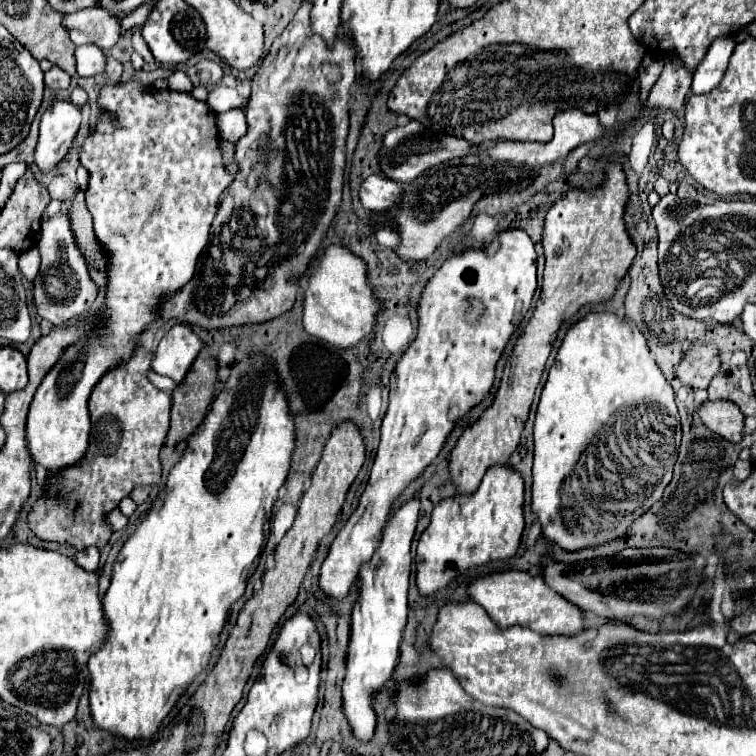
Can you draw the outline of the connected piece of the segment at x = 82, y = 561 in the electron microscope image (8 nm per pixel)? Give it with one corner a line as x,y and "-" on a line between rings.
89,546
89,548
85,548
83,552
77,552
75,558
77,558
77,564
79,564
81,568
89,570
89,572
93,572
93,570
99,568
99,548

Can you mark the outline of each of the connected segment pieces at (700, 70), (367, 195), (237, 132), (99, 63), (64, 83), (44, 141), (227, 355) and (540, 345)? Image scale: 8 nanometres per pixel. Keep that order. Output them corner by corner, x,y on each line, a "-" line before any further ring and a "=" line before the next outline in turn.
731,36
719,38
717,42
713,42
713,46
709,46
709,54
701,62
701,66
697,66
697,70
693,72
693,86
691,86
693,94
707,94
709,90
721,84
733,48
735,40
=
369,176
361,184
361,204
373,212
387,212
403,198
403,184
387,176
=
231,108
227,112
217,114
217,130
219,138
227,142
237,142
247,132
245,112
241,108
=
79,46
75,50
77,74
79,76
97,76
105,72
105,54
97,46
=
53,66
51,70
45,72
45,84
47,84
49,88
53,88
53,90
69,88
69,84
71,84
71,76
69,76
65,70
61,70
59,66
=
55,100
41,116
35,164
49,172
69,152
81,124
81,108
69,100
=
223,344
219,348
219,354
215,356
215,362
217,362
219,368
221,366
229,366
233,362
233,356
235,356
235,346
233,344
=
611,164
607,166
603,186
595,194
569,190
567,196
557,200
549,210
543,232
545,274
533,318
507,360
493,406
487,408
481,418
463,432
449,458
449,476
461,494
473,494
479,488
485,472
495,464
507,464
511,454
517,450
535,388
541,380
541,372
553,342
557,340
561,322
575,316
587,304
609,302
619,282
627,274
635,258
635,244
627,236
623,222
627,196
629,190
625,186
625,174
619,164

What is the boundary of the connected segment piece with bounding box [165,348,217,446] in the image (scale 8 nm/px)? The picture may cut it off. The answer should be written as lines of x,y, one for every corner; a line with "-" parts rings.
207,348
197,356
193,368
185,376
185,380
177,386
177,390
171,394
171,428
165,438
165,446
175,446
183,440
187,440
203,422
209,404
213,402
215,396
215,382
217,382
217,370
213,370
213,358
209,356

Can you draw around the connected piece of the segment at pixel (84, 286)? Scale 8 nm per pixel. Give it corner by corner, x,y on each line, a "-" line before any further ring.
67,212
55,214
43,222
37,248
41,252
41,270
35,282
37,314
43,320
49,320
53,326
63,326
75,316
81,316
91,310
97,302
97,286
87,272
85,256
77,246
71,218

